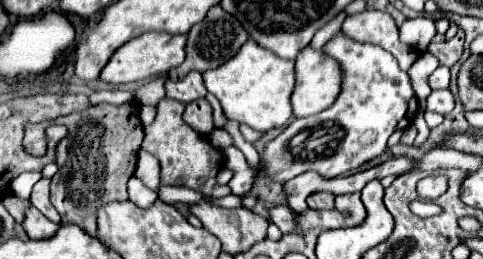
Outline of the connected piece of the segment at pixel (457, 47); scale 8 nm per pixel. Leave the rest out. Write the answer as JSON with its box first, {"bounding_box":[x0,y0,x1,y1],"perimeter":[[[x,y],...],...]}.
{"bounding_box":[429,29,465,67],"perimeter":[[[462,29],[457,31],[457,35],[451,41],[443,41],[443,43],[431,43],[429,51],[439,59],[441,65],[445,67],[453,67],[461,53],[463,53],[463,43],[465,43],[465,33]]]}

